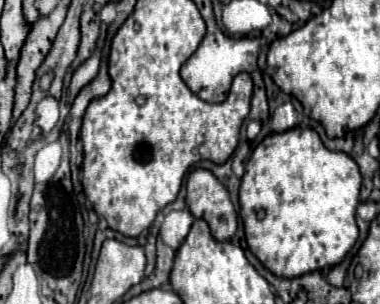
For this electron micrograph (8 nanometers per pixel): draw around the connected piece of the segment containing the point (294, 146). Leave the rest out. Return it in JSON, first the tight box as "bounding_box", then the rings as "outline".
{"bounding_box":[239,127,361,277],"outline":[[[295,127],[283,133],[267,135],[247,161],[239,187],[241,219],[251,253],[277,277],[299,277],[341,263],[359,239],[359,229],[355,223],[359,189],[361,173],[357,163],[347,153],[329,151],[321,143],[317,131],[309,127]]]}

